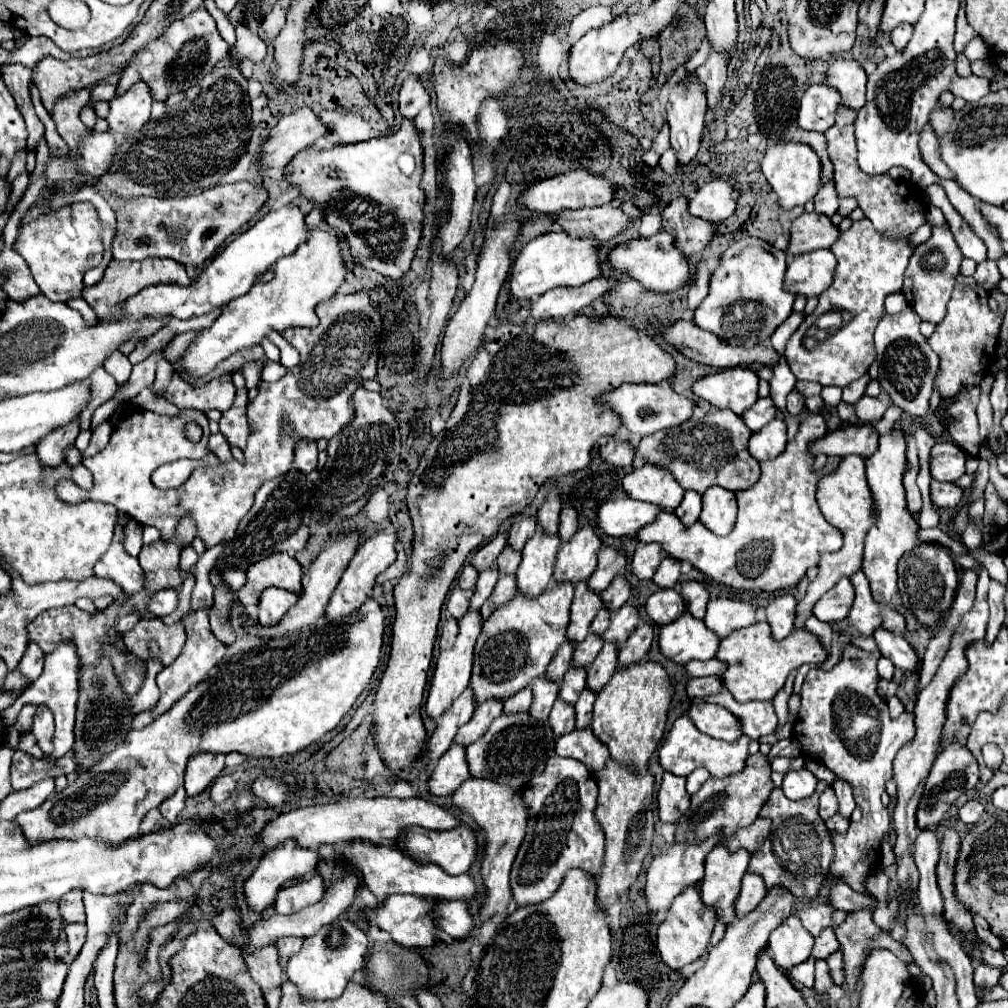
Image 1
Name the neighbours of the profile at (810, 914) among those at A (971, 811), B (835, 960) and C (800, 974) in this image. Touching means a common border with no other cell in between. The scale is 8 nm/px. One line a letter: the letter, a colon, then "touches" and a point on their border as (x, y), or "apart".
A: apart
B: apart
C: apart

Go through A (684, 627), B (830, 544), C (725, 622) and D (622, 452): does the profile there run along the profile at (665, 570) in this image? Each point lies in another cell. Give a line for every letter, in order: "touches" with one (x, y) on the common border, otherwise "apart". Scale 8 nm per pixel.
A: apart
B: touches (675, 557)
C: apart
D: apart

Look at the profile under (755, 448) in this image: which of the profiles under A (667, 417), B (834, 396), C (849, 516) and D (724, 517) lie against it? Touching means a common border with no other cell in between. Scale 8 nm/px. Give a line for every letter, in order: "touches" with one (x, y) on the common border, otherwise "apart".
A: apart
B: apart
C: apart
D: apart

